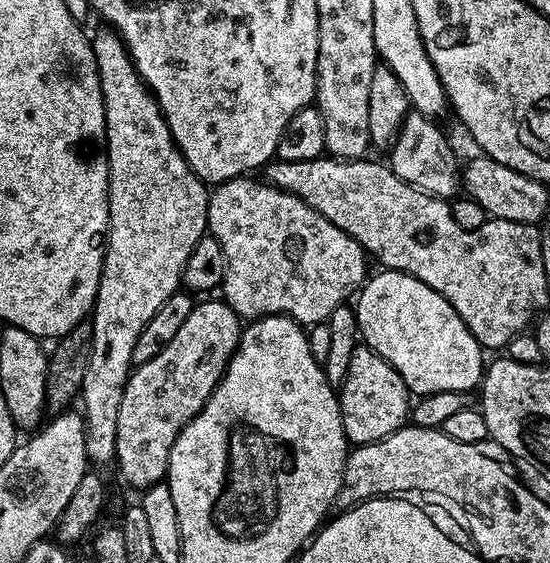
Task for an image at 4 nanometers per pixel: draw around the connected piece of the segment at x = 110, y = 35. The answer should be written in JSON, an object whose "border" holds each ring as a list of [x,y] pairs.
{"border":[[[113,29],[105,30],[93,36],[92,42],[104,97],[106,163],[110,166],[110,226],[106,232],[100,285],[92,308],[92,353],[80,396],[80,414],[86,424],[87,457],[94,465],[115,462],[116,417],[120,417],[120,400],[130,379],[132,349],[136,349],[136,341],[144,325],[156,317],[156,309],[160,309],[160,305],[164,305],[168,297],[179,290],[188,257],[196,241],[207,234],[206,214],[210,200],[207,184],[194,175],[182,151],[174,143],[169,125],[150,94],[150,88],[138,76],[122,36]]]}

